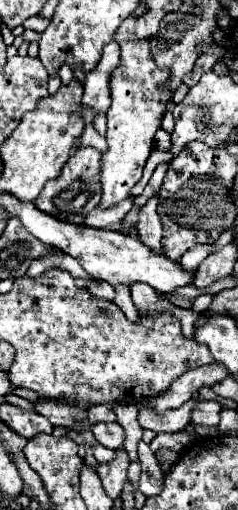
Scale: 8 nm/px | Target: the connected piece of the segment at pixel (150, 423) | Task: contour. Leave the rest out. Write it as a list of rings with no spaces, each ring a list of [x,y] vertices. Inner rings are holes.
[[[189,400],[181,408],[171,410],[171,412],[163,412],[163,414],[149,412],[149,408],[145,408],[145,410],[139,410],[137,420],[139,420],[141,428],[149,428],[149,430],[153,430],[157,434],[159,432],[179,432],[179,430],[183,430],[191,422],[189,414],[191,414],[195,402],[197,400]]]

